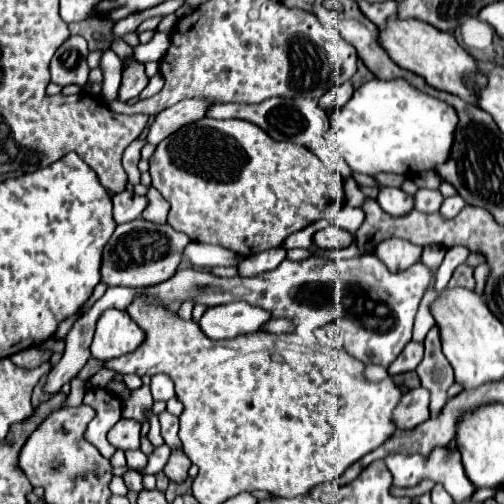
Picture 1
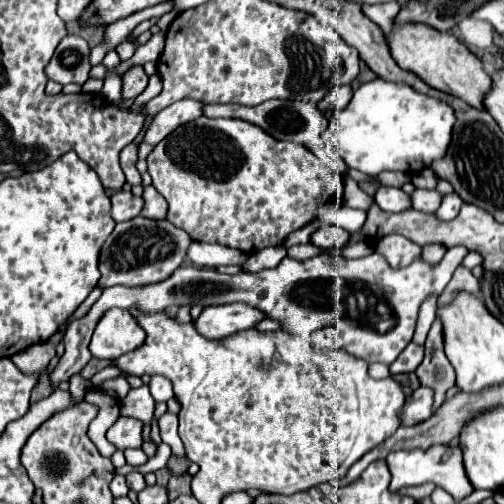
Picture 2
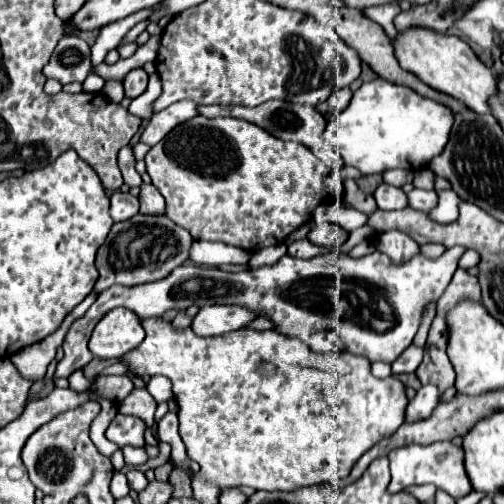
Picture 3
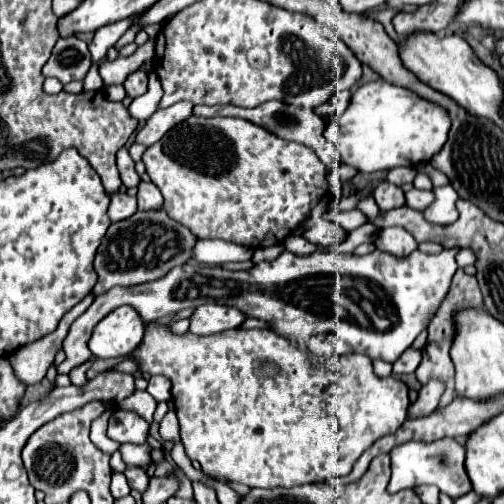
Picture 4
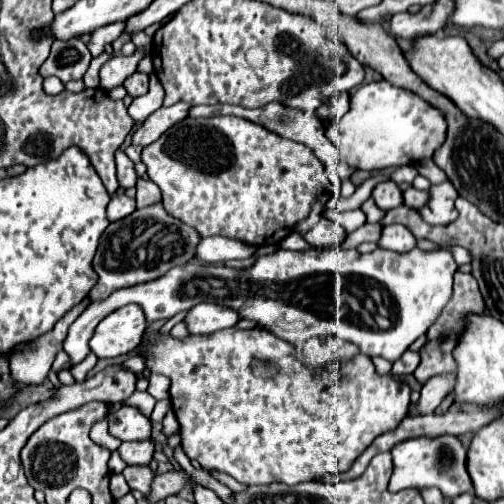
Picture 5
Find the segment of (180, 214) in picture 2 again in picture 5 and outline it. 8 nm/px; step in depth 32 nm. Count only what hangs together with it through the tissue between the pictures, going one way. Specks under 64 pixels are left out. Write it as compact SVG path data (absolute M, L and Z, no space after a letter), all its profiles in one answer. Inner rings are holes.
M236 116L184 118L142 150L142 162L148 168L150 180L160 188L162 204L168 214L196 228L200 236L230 236L252 246L280 244L280 240L294 230L294 224L308 216L312 204L324 192L324 168L308 146L286 140L254 122Z

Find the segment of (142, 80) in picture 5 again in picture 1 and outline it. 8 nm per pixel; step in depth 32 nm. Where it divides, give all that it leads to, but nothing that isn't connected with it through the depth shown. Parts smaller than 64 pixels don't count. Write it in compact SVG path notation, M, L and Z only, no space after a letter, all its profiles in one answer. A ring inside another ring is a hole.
M126 62L126 68L122 72L122 86L120 86L120 100L128 102L132 98L138 98L138 94L146 88L148 76L144 74L144 66L138 62Z

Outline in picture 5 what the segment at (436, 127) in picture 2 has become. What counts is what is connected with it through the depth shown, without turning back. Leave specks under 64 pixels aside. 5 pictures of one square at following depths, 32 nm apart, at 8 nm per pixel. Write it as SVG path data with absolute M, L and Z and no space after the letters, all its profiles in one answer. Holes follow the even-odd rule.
M380 80L380 82L364 84L356 90L356 94L350 98L350 110L340 120L330 124L326 136L336 144L336 148L344 154L350 166L362 170L382 170L390 166L416 164L422 158L430 158L432 152L444 142L444 132L446 132L444 116L440 116L436 108L420 100L420 96L416 96L414 92L392 86L386 80Z

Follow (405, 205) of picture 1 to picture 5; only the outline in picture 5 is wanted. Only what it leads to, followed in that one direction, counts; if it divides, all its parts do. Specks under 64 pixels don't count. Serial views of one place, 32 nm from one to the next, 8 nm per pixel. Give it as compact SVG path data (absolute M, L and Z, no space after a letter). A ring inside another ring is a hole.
M392 180L388 182L380 182L374 190L372 190L372 198L376 202L378 208L382 210L392 210L396 206L402 204L402 190L398 194L398 186L392 184Z

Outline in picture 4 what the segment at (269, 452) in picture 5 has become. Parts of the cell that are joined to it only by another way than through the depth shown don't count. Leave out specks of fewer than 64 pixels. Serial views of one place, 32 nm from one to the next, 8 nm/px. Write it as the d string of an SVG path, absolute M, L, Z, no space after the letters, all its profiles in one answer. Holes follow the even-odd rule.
M148 324L144 342L132 352L134 358L138 358L142 372L148 374L162 374L172 380L172 402L176 408L176 416L180 420L180 438L186 448L186 454L190 460L198 460L202 470L212 478L228 478L246 486L260 486L260 488L274 488L274 486L296 486L296 484L308 484L308 482L324 482L330 476L346 476L354 462L360 458L360 454L370 448L380 436L388 432L396 432L400 428L402 420L408 416L408 386L402 380L396 380L392 376L380 378L374 374L372 360L364 354L352 354L344 358L330 358L324 362L310 362L306 358L306 352L296 346L296 342L290 342L286 338L280 338L272 330L224 330L212 336L196 336L186 332L184 336L172 334L166 326Z

